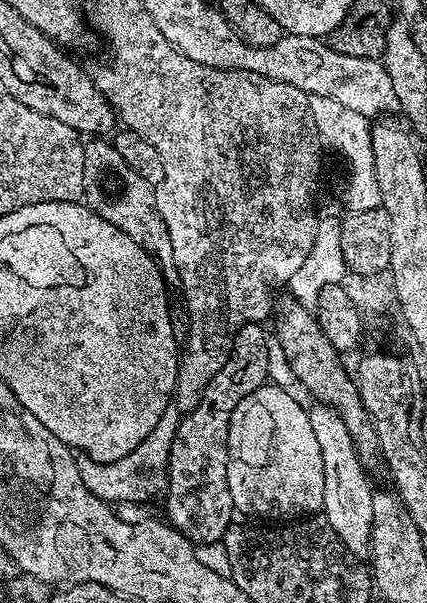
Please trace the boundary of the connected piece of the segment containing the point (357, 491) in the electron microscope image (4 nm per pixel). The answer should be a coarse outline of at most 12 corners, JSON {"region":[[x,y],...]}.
{"region":[[309,409],[324,458],[324,519],[353,556],[369,557],[367,465],[344,418]]}

